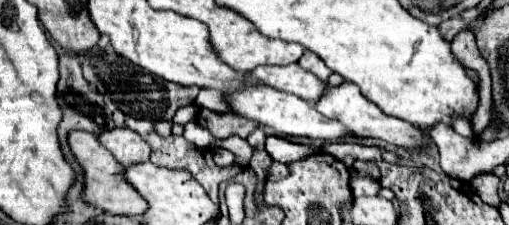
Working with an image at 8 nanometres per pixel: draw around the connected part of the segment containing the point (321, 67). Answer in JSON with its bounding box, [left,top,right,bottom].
[298,51,332,79]

